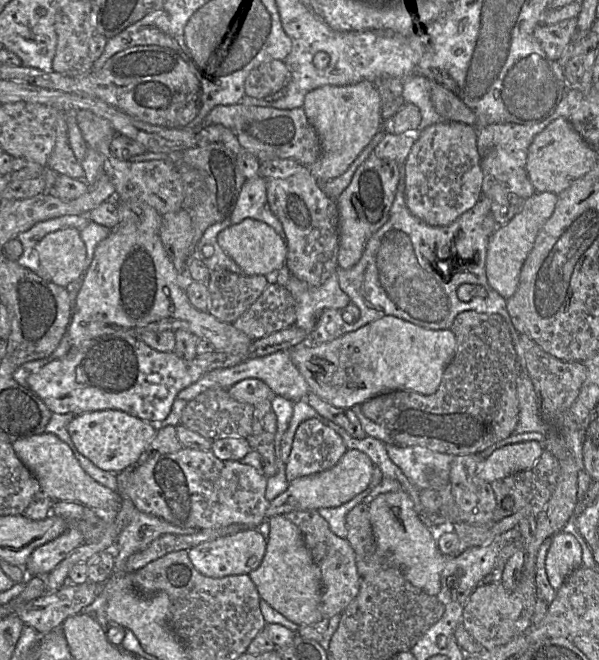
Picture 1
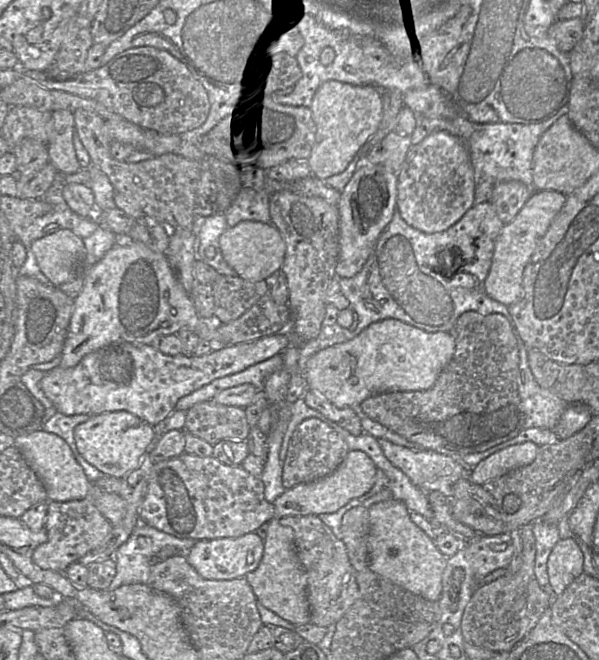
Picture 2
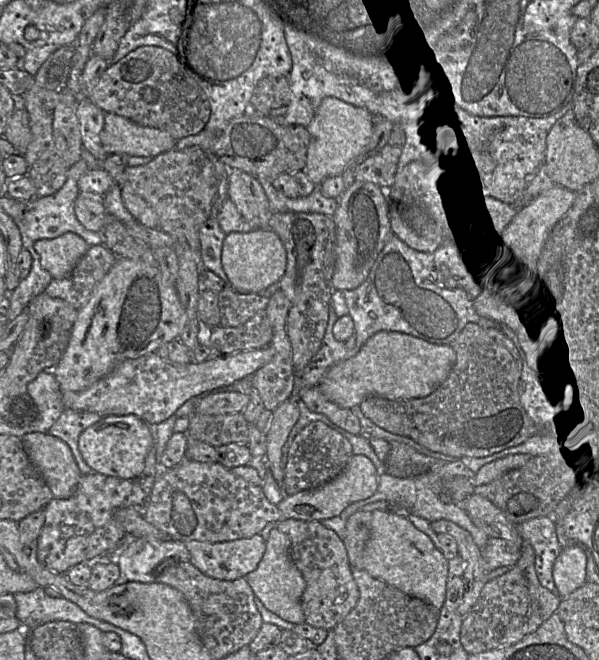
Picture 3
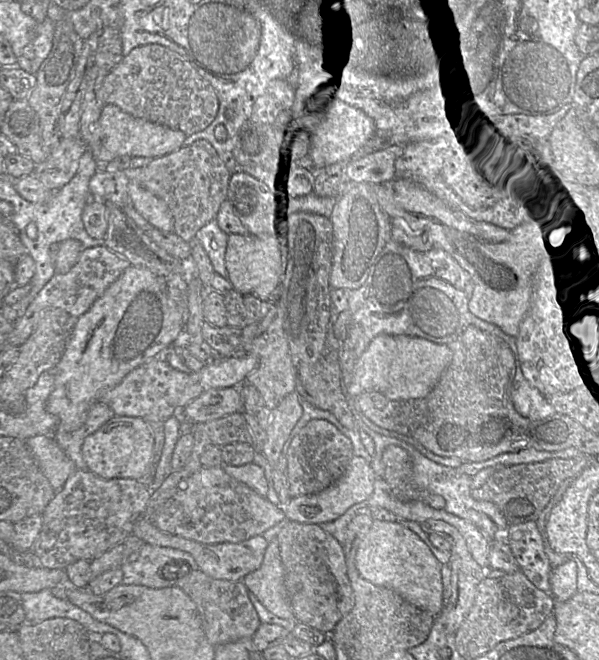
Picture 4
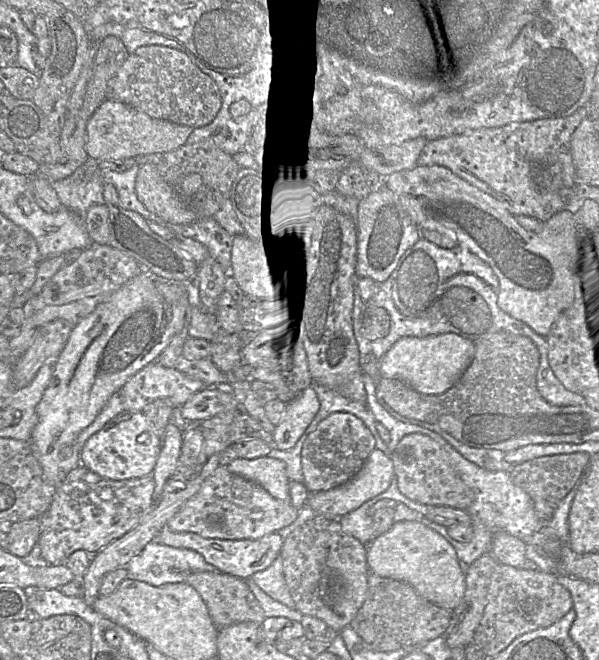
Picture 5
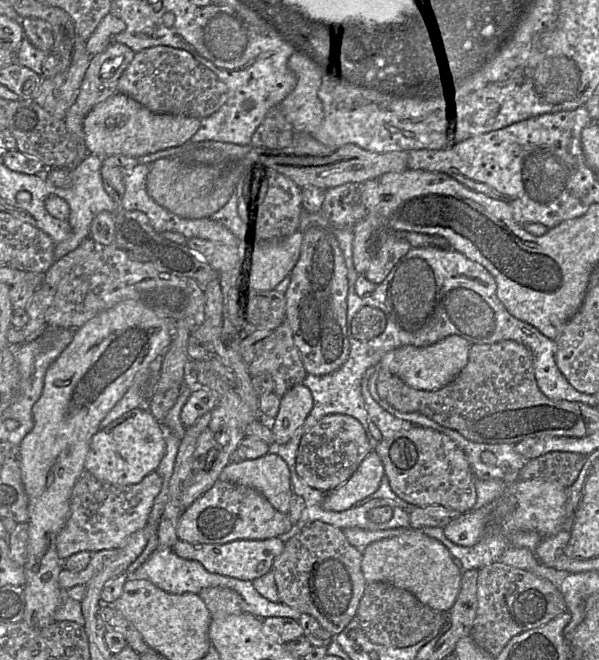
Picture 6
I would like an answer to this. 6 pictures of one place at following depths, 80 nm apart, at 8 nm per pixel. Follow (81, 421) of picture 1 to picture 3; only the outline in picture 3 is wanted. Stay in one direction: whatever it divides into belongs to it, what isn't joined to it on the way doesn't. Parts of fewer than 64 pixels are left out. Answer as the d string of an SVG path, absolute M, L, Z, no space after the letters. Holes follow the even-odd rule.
M133 414L103 416L82 431L78 439L79 451L94 472L132 480L143 471L152 445L151 426Z

